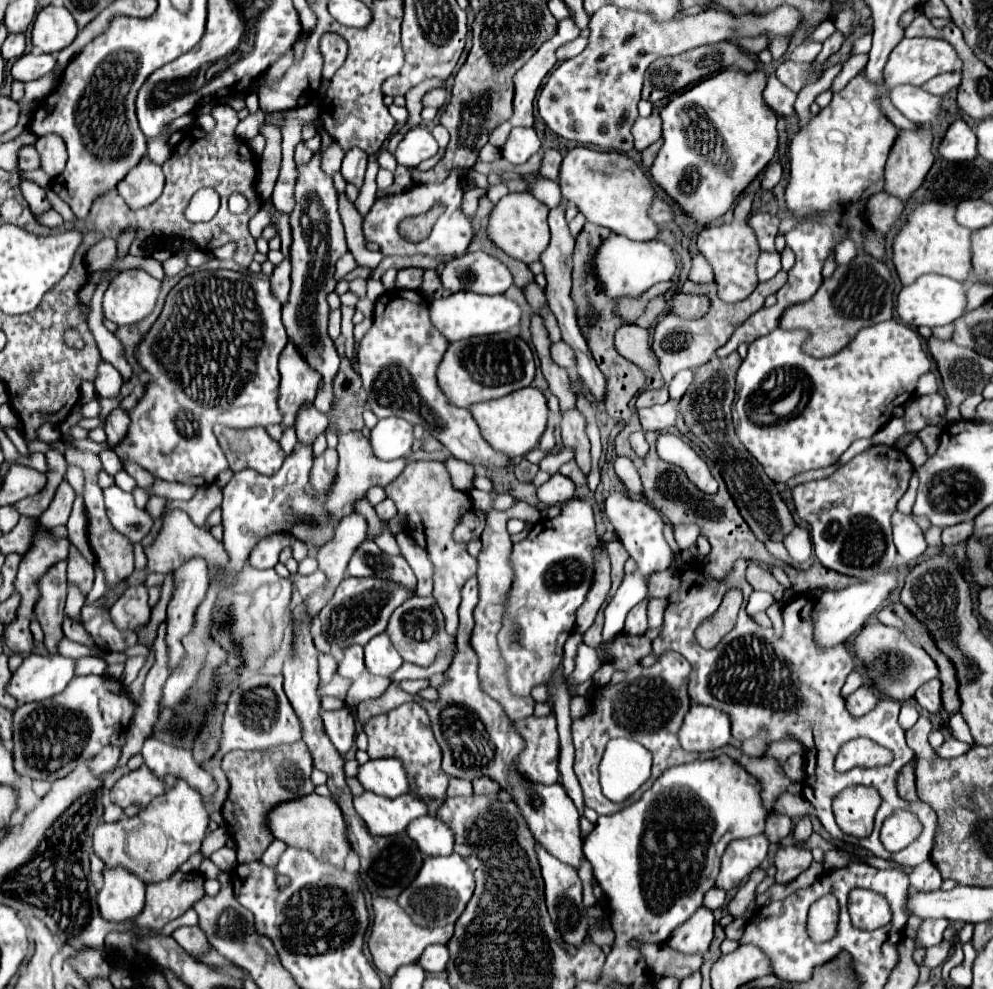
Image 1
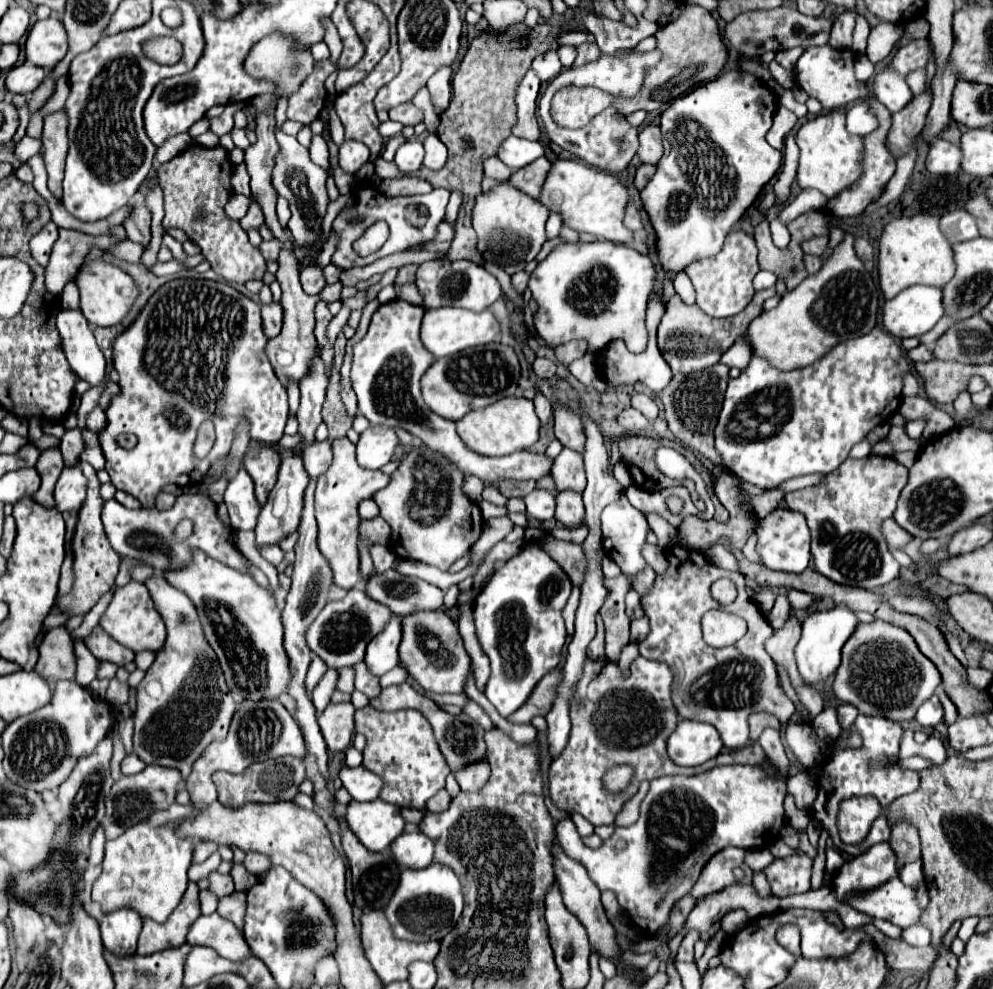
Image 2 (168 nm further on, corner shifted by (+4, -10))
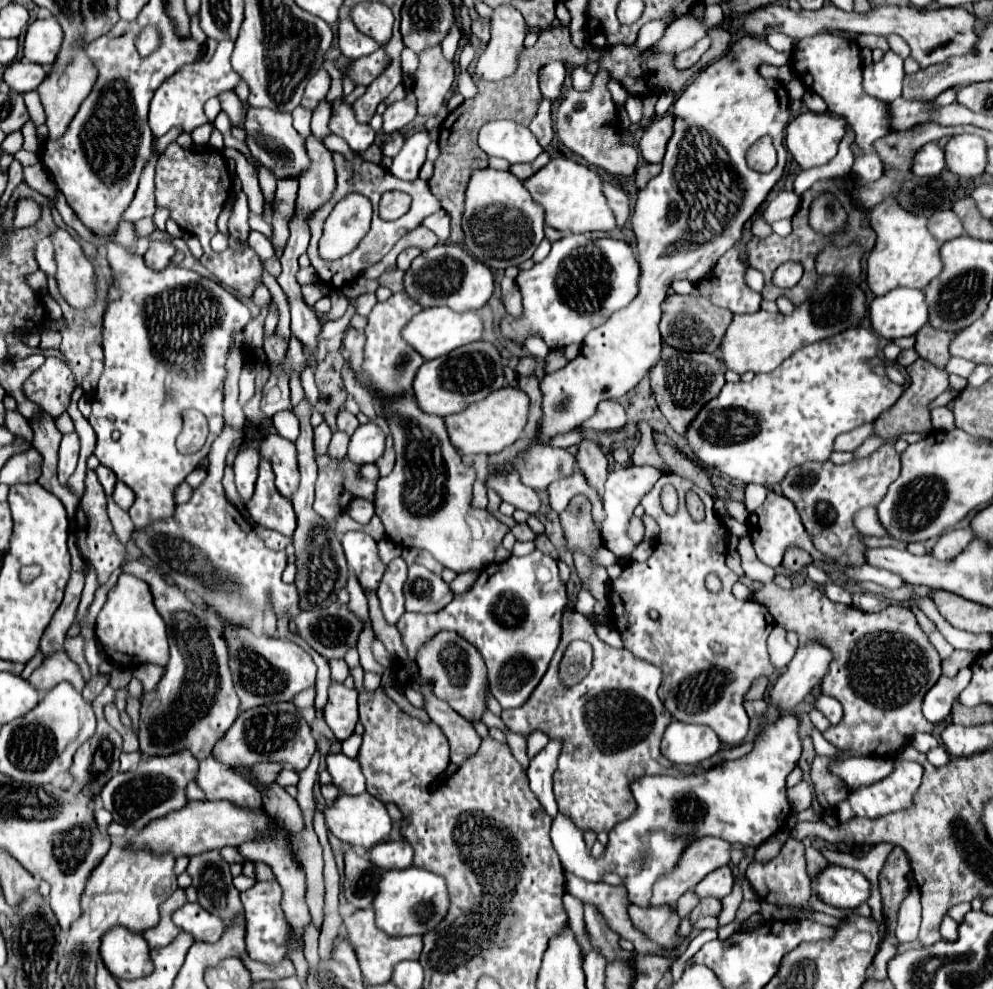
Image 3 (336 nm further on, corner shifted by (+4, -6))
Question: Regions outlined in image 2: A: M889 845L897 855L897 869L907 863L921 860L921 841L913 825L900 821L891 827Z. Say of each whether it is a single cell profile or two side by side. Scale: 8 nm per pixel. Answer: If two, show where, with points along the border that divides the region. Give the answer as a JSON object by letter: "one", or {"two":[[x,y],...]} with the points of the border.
{"A":"one"}

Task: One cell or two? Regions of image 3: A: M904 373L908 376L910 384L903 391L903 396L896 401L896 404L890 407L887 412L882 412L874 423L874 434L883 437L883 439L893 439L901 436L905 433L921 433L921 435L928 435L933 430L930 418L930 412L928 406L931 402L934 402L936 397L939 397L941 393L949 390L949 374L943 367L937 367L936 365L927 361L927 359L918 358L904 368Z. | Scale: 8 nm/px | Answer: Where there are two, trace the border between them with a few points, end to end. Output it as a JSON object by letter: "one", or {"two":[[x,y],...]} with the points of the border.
{"A":"one"}

